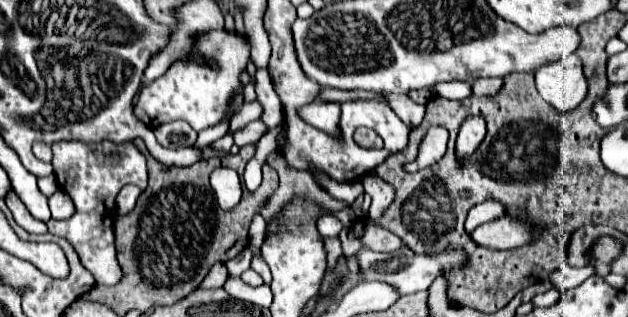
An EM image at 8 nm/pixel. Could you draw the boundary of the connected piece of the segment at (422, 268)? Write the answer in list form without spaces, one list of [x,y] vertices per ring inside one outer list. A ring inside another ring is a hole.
[[[341,230],[341,234],[339,234],[339,240],[341,240],[341,246],[343,246],[343,256],[345,258],[351,258],[351,256],[355,256],[357,258],[357,264],[359,264],[359,282],[371,282],[371,280],[379,280],[379,282],[387,282],[389,286],[393,286],[395,290],[401,296],[411,296],[413,292],[427,292],[428,298],[428,289],[429,284],[433,282],[433,278],[437,278],[445,268],[455,268],[455,266],[461,266],[463,262],[465,262],[465,254],[463,252],[445,252],[445,254],[439,254],[439,256],[427,256],[427,254],[415,254],[413,250],[409,250],[407,246],[403,246],[401,250],[397,250],[397,252],[389,252],[389,254],[383,254],[383,252],[373,252],[373,250],[369,250],[365,244],[363,244],[363,240],[361,240],[361,236],[357,236],[353,230]]]

